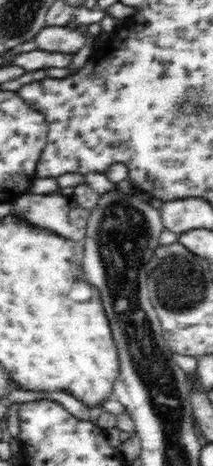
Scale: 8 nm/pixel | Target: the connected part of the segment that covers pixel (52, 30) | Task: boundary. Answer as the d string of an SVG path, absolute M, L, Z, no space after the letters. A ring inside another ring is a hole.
M46 26L34 37L38 50L75 54L86 42L78 27L74 30L63 26Z

